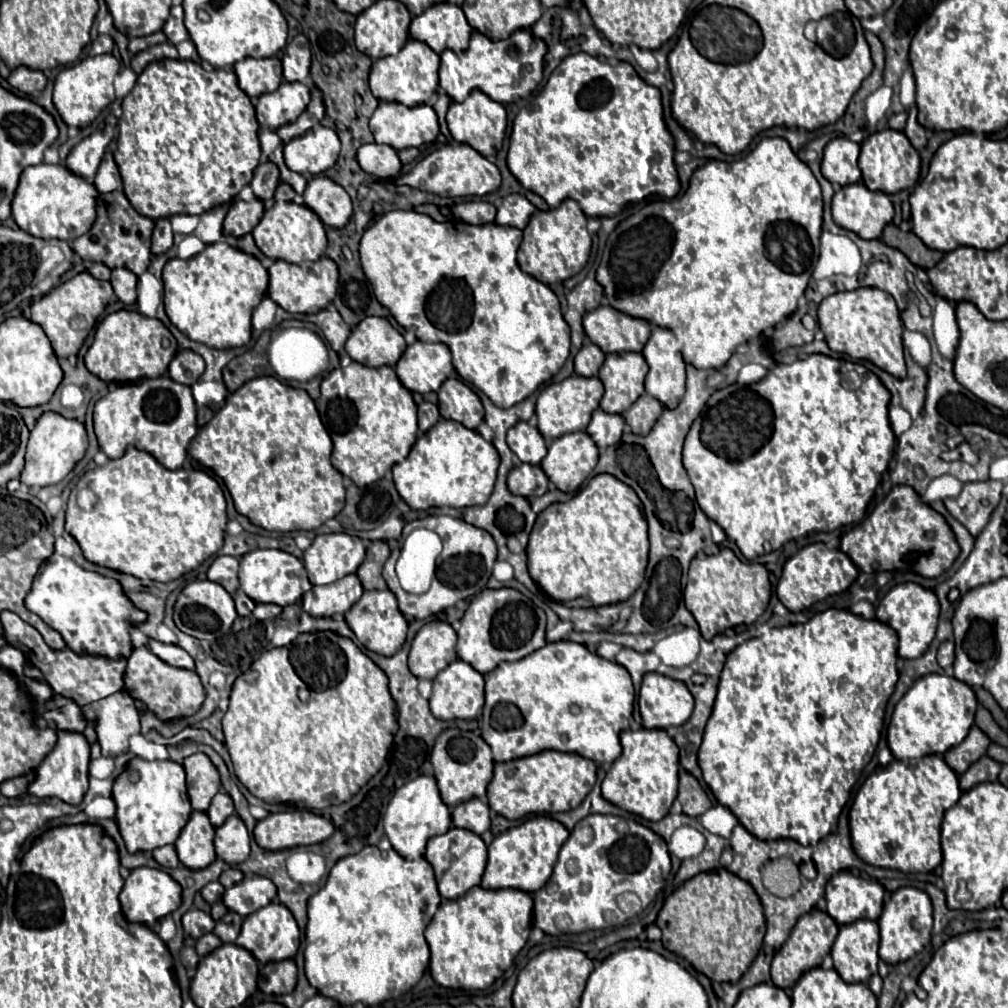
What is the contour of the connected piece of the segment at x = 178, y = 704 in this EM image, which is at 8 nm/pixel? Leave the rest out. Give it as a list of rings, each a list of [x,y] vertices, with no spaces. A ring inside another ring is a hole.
[[[134,647],[124,671],[124,691],[132,699],[142,701],[142,705],[164,723],[176,723],[178,719],[190,717],[204,703],[204,687],[194,671],[170,667],[168,663],[162,663],[162,659],[158,659],[146,647]]]

